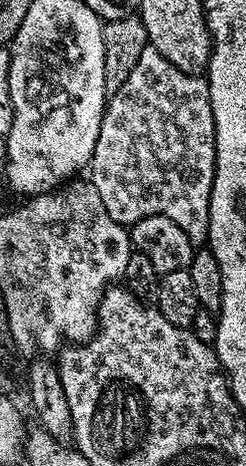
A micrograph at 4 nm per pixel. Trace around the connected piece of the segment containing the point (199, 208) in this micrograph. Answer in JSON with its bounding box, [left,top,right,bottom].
[90,46,216,245]

